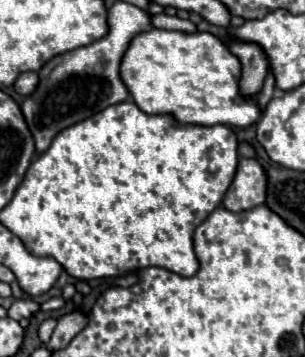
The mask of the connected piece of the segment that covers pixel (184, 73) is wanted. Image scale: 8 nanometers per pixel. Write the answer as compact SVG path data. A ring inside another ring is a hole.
M152 29L140 33L132 39L124 59L122 59L122 81L126 83L134 103L148 115L172 115L176 125L226 125L246 129L254 125L262 117L262 109L258 107L256 97L240 95L240 75L242 67L236 55L228 51L228 47L210 33L180 33L166 29Z

